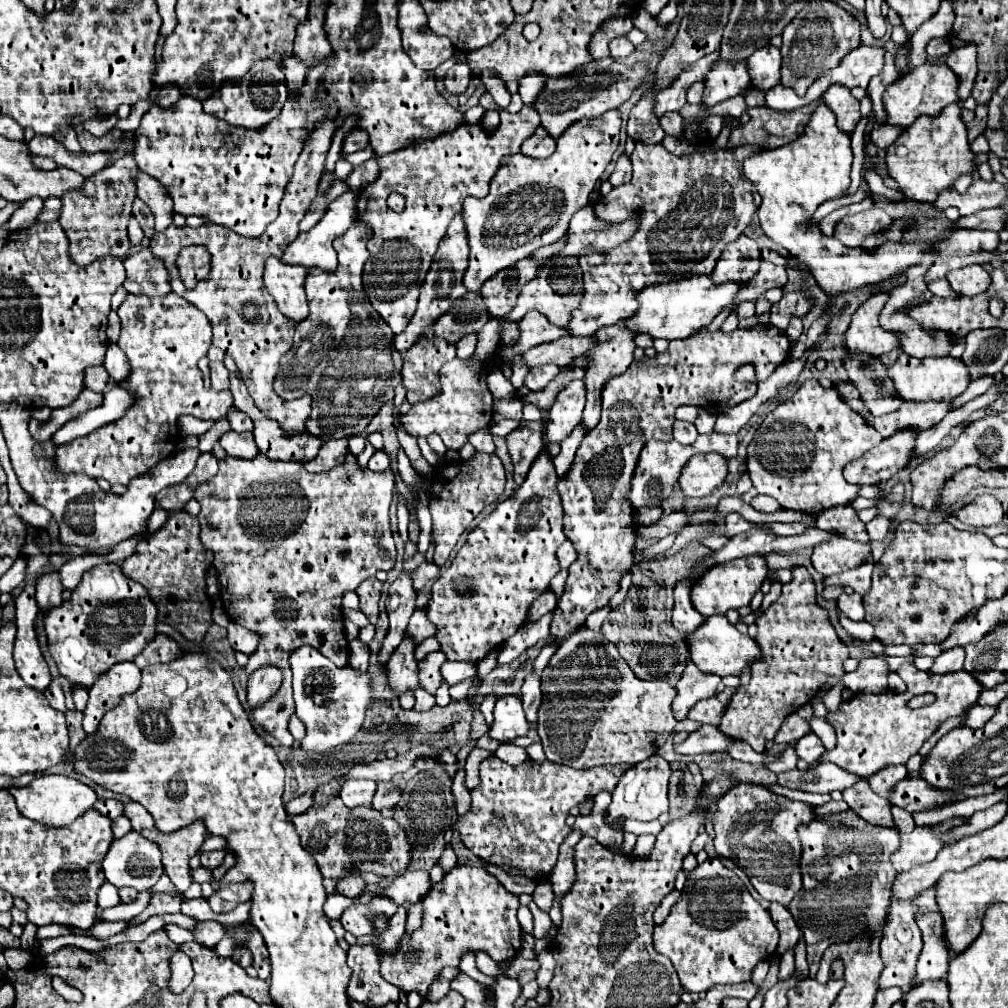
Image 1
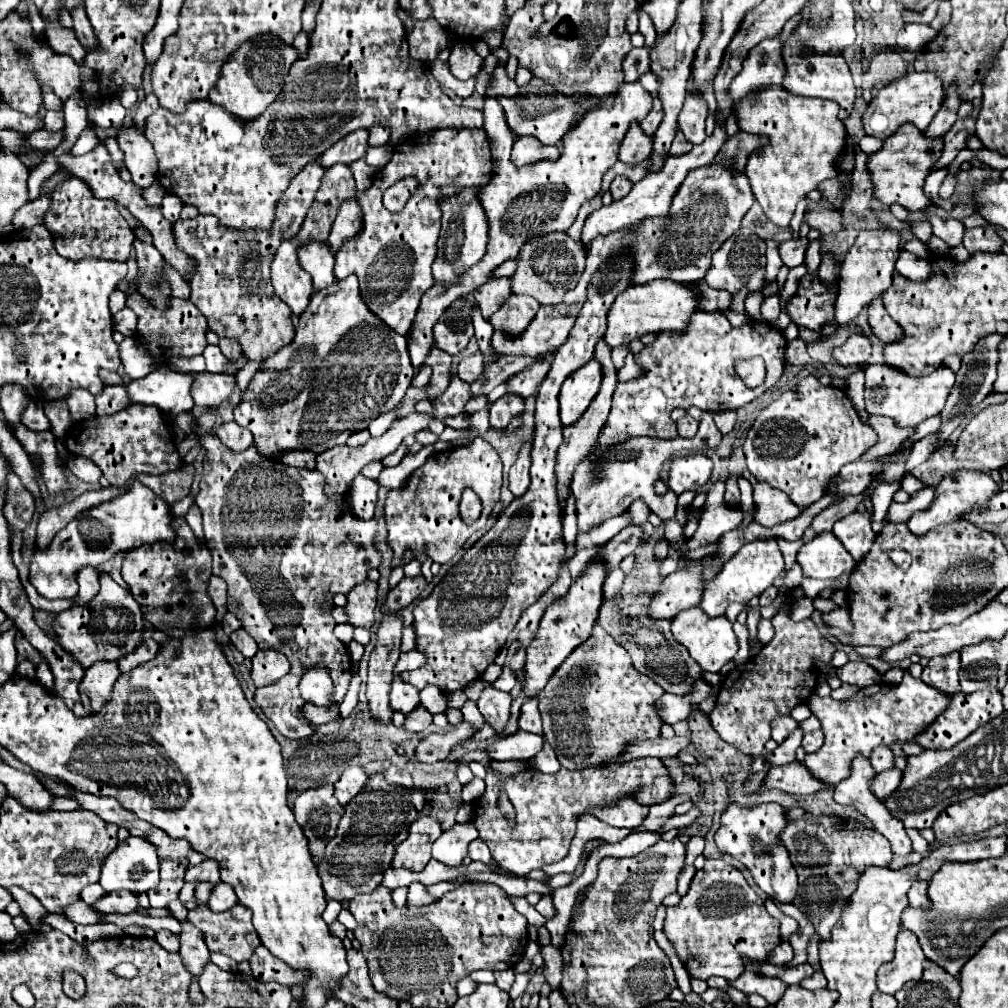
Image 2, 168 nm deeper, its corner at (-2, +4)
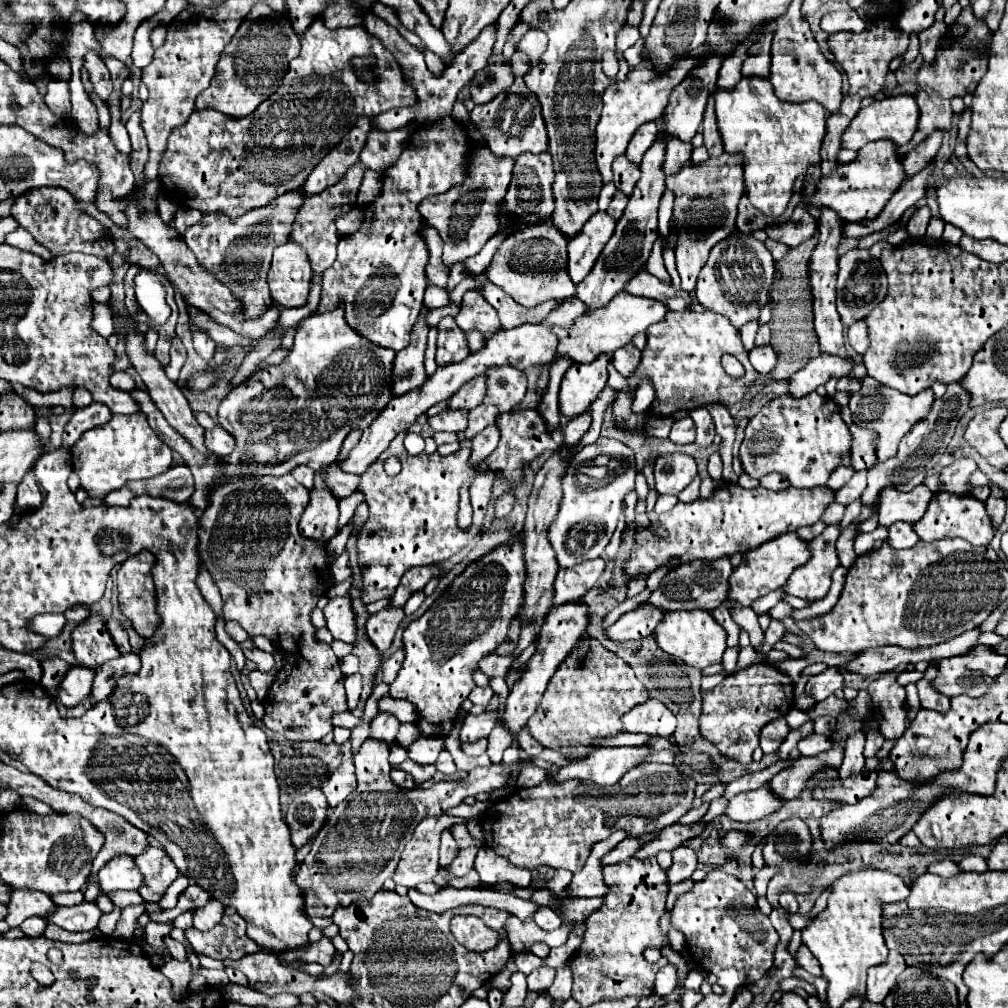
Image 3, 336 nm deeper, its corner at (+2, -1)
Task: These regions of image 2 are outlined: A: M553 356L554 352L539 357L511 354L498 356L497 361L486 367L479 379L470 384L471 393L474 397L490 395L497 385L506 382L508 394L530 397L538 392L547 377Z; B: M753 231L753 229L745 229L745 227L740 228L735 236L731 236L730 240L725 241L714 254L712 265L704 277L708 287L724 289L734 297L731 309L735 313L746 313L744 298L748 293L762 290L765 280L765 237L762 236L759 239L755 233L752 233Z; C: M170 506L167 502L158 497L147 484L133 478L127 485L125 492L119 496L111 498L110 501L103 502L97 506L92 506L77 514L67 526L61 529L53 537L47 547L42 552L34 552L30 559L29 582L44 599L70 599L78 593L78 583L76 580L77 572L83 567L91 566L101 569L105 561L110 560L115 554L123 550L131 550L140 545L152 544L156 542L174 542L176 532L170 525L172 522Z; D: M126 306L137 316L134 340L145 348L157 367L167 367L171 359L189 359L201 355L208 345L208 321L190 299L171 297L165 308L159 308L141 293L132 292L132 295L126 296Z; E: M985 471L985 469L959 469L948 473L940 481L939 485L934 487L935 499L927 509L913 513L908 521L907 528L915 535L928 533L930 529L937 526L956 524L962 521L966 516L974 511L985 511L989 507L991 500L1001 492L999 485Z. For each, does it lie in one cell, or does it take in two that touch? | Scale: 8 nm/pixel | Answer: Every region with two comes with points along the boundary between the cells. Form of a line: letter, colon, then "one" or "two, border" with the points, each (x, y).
A: two, border (549, 360), (542, 359), (528, 364), (505, 381)
B: one
C: one
D: one
E: one

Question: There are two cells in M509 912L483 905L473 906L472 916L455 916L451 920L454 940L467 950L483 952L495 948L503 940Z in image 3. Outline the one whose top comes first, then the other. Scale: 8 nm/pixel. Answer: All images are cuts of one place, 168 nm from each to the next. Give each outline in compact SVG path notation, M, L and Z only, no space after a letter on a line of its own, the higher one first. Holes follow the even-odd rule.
M483 905L473 906L473 915L483 920L487 926L490 926L490 929L495 929L502 933L507 919L510 919L509 912Z
M453 915L450 926L454 940L467 950L474 952L495 948L504 938L502 932L490 929L490 926L487 926L483 920L475 915Z

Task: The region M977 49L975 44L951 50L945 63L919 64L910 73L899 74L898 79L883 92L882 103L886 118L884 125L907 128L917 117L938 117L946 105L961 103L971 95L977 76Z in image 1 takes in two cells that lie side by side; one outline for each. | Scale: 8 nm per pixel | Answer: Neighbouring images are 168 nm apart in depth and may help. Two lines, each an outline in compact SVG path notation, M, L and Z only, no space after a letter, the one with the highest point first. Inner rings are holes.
M971 43L951 50L946 56L946 65L959 78L958 98L960 98L960 103L971 95L978 70L976 57L976 45Z
M946 63L919 64L910 73L899 74L898 79L883 92L882 103L886 118L884 125L907 128L917 117L938 117L946 105L960 103L958 98L959 78Z

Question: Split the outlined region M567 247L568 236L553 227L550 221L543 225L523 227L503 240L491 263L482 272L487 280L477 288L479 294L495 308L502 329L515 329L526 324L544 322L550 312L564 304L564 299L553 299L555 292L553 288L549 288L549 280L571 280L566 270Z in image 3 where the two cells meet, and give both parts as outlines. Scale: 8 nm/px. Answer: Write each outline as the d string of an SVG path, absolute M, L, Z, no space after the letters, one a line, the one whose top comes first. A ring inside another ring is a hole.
M550 221L543 225L523 227L503 240L482 275L521 306L535 308L553 299L555 292L549 288L549 280L571 280L566 270L567 247L568 236L553 227Z
M488 280L477 289L479 294L495 308L502 329L515 329L526 324L544 322L550 312L564 304L564 299L552 299L528 309Z

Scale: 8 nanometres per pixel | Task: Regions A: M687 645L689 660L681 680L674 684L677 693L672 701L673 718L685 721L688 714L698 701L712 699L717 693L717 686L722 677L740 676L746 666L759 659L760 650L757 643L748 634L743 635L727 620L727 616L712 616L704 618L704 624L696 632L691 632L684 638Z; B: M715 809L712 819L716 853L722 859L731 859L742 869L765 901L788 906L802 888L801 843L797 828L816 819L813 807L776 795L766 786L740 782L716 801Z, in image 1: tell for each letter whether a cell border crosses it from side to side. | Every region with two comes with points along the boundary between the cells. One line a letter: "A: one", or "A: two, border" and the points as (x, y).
A: two, border (689, 660), (703, 672), (716, 674), (721, 677)
B: one

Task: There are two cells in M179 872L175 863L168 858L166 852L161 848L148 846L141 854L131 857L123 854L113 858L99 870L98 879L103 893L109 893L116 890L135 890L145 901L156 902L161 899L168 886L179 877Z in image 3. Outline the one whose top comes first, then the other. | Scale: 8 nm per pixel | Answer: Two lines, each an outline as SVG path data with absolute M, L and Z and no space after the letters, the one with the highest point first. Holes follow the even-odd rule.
M148 846L141 854L136 855L134 860L144 877L138 891L145 901L159 901L168 886L179 877L177 866L161 848Z
M123 854L107 862L99 870L98 879L103 893L109 893L116 890L138 891L144 877L143 874L140 874L134 857Z

